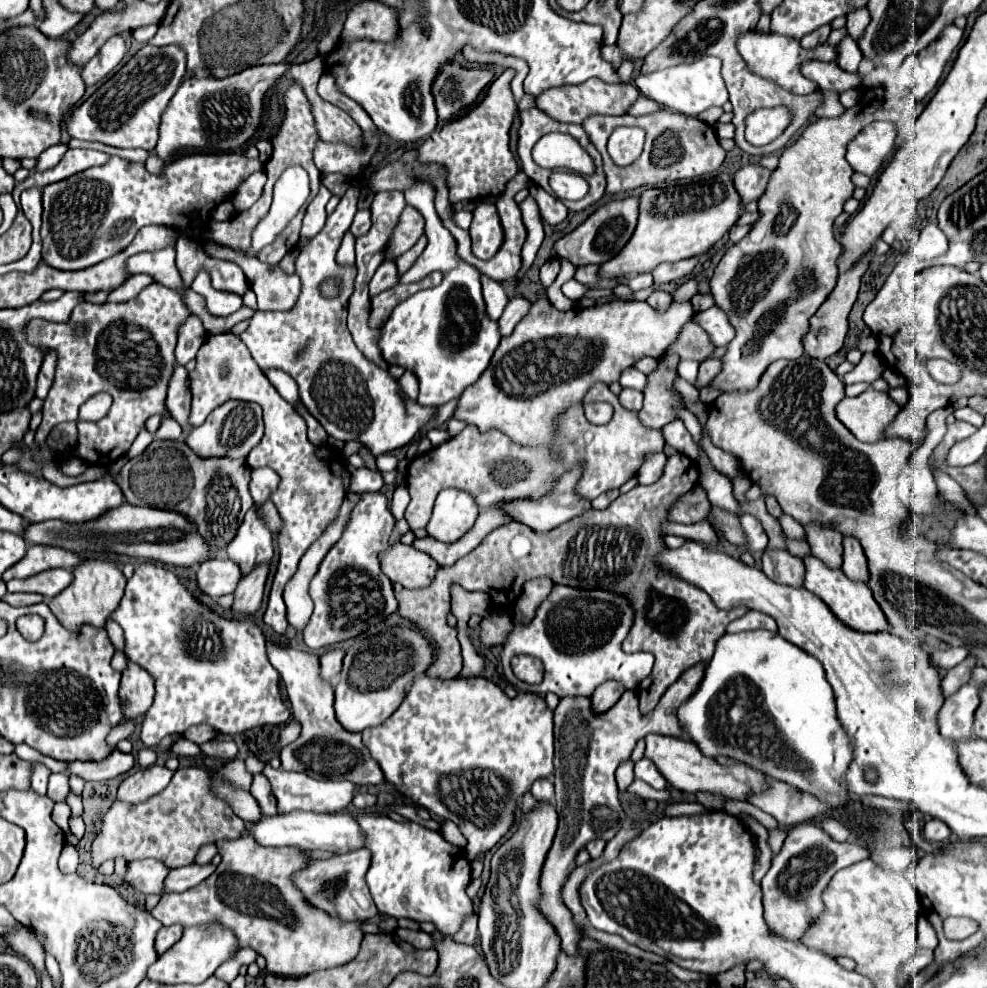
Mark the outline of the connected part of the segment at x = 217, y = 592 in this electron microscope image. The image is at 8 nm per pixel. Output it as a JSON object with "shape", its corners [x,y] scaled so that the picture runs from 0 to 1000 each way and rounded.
{"shape":[[[232,565],[208,567],[200,577],[200,595],[214,605],[234,601],[244,587],[242,573]]]}

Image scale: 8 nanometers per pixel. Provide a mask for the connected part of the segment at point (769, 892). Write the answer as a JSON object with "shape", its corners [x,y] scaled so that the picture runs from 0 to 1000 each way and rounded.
{"shape":[[[807,834],[807,838],[799,838],[797,848],[793,852],[793,858],[783,866],[781,870],[781,879],[779,883],[773,887],[771,891],[771,899],[773,899],[773,917],[775,917],[775,931],[781,939],[781,943],[789,945],[795,951],[812,951],[816,939],[826,931],[826,927],[830,927],[834,923],[834,911],[832,905],[836,901],[836,897],[840,895],[840,891],[844,889],[844,885],[852,879],[858,879],[870,870],[880,868],[880,860],[868,852],[846,852],[838,842],[834,842],[834,838],[826,836],[826,834]]]}

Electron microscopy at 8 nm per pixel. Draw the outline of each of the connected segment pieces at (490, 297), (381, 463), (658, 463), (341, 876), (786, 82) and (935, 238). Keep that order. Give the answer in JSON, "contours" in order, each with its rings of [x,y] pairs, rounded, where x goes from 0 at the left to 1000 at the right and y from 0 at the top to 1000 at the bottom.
{"contours":[[[[489,279],[489,304],[491,304],[491,316],[495,320],[495,324],[506,324],[506,320],[510,318],[510,312],[514,308],[514,300],[508,291],[506,285]]],[[[390,460],[390,462],[384,462],[384,464],[380,466],[380,470],[382,470],[382,476],[386,476],[386,478],[396,478],[396,476],[402,474],[402,464],[396,462],[396,460]]],[[[658,460],[658,464],[653,464],[651,472],[645,476],[647,490],[660,490],[668,486],[668,480],[672,478],[674,468],[676,468],[674,460]]],[[[372,858],[343,864],[333,870],[315,870],[315,874],[309,881],[301,883],[297,887],[297,891],[317,917],[321,917],[333,925],[337,925],[350,933],[378,931],[382,927],[382,919],[378,915],[378,909],[374,907],[374,897],[370,895],[370,883],[374,881],[374,870],[376,870],[376,866],[374,866]]],[[[757,32],[747,40],[749,55],[753,57],[759,71],[775,80],[782,81],[792,89],[803,89],[803,95],[822,95],[828,91],[828,85],[814,79],[810,73],[812,63],[816,61],[846,61],[848,49],[846,47],[828,47],[826,51],[816,51],[810,47],[810,40],[787,36],[787,34],[771,34],[771,32]]],[[[941,227],[933,233],[933,239],[929,243],[929,247],[925,249],[925,257],[931,261],[931,263],[943,263],[943,261],[949,261],[953,259],[957,253],[959,253],[959,241],[957,237],[951,233],[951,229],[947,227]]]]}

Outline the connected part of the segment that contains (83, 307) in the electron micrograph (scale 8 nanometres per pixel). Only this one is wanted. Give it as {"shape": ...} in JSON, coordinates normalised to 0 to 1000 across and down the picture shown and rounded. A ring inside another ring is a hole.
{"shape":[[[163,287],[149,289],[139,302],[125,308],[80,306],[66,328],[31,324],[27,330],[27,344],[46,352],[46,356],[56,354],[60,360],[56,387],[46,403],[44,427],[35,439],[35,449],[40,451],[42,460],[46,464],[54,462],[54,455],[46,451],[46,443],[50,441],[52,433],[60,427],[76,425],[80,433],[76,462],[92,470],[112,470],[131,455],[151,421],[163,419],[165,423],[171,423],[167,403],[179,368],[175,354],[179,332],[185,324],[187,308],[183,298]],[[76,328],[86,328],[84,340],[74,338]],[[131,354],[137,354],[137,360],[131,360]],[[98,397],[110,397],[114,401],[112,415],[100,427],[82,427],[78,421],[80,411]]]}

